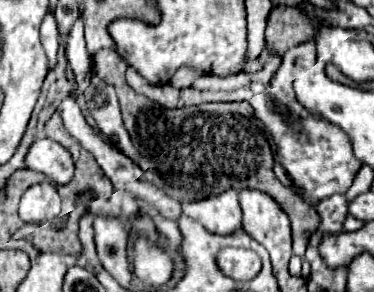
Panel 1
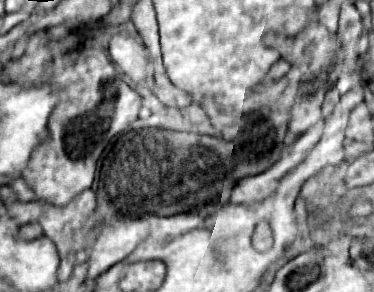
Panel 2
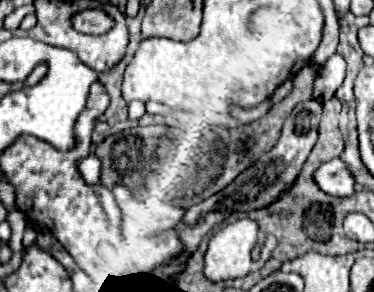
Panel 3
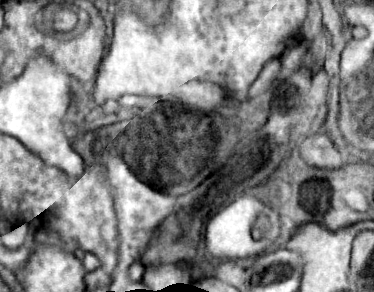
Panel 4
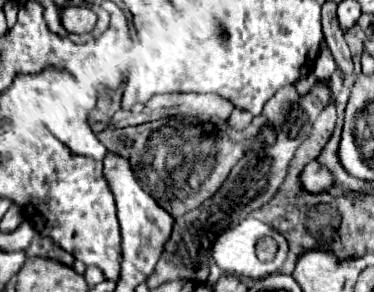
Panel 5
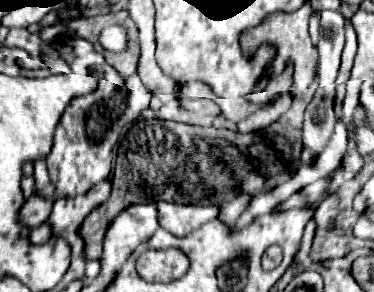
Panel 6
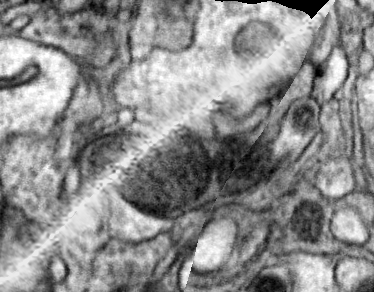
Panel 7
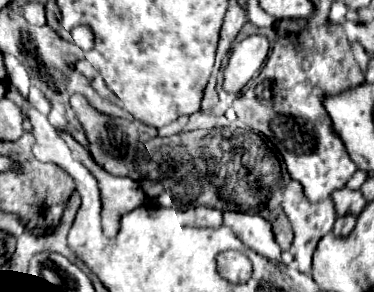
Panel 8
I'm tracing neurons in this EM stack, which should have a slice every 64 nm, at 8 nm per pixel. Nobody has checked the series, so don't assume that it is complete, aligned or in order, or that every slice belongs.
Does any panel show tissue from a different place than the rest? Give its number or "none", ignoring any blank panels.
none

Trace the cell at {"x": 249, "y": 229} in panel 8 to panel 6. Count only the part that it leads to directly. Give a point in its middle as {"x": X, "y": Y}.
{"x": 134, "y": 224}

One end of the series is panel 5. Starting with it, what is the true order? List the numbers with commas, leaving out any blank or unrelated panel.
5, 4, 3, 7, 1, 6, 2, 8

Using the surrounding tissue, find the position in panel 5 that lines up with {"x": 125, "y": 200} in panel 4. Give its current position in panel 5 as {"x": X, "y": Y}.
{"x": 130, "y": 211}

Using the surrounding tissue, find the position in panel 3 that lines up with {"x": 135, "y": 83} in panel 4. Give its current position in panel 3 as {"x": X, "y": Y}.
{"x": 159, "y": 91}

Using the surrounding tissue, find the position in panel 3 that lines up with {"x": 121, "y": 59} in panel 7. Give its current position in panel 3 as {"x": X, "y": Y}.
{"x": 131, "y": 53}

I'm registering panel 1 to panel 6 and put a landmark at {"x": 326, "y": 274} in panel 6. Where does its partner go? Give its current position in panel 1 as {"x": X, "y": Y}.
{"x": 54, "y": 266}

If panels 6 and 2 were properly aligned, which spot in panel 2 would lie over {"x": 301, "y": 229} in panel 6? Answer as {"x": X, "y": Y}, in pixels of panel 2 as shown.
{"x": 288, "y": 214}

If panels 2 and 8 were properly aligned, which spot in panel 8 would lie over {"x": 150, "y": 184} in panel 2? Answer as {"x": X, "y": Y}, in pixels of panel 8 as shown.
{"x": 229, "y": 178}

